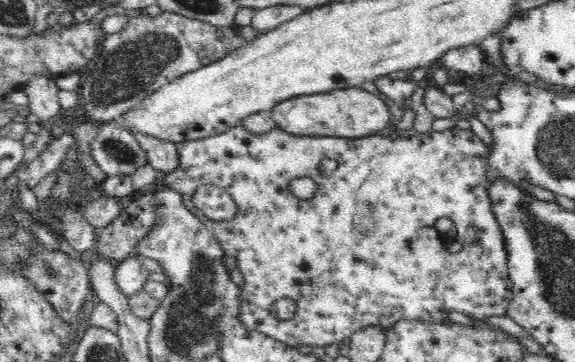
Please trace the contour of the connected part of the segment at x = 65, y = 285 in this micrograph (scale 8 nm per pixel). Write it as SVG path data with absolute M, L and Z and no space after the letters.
M45 247L42 253L34 255L30 261L29 267L25 270L26 277L36 284L40 292L44 292L46 299L56 308L58 316L64 320L76 319L90 293L89 271L83 263L60 250L49 251Z

